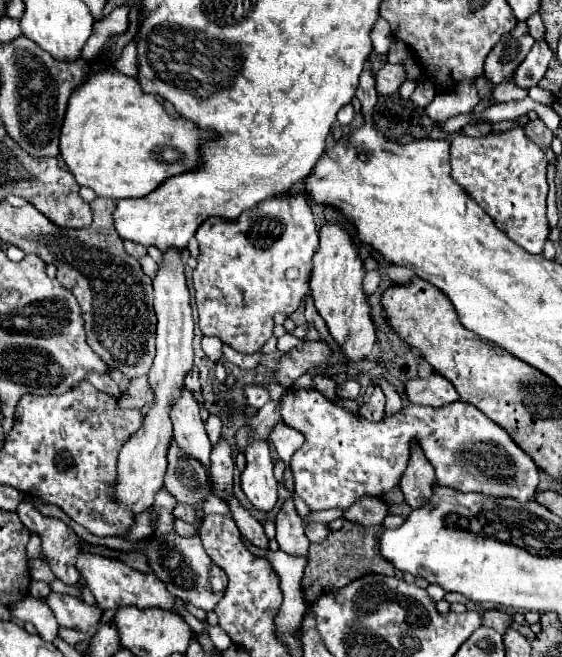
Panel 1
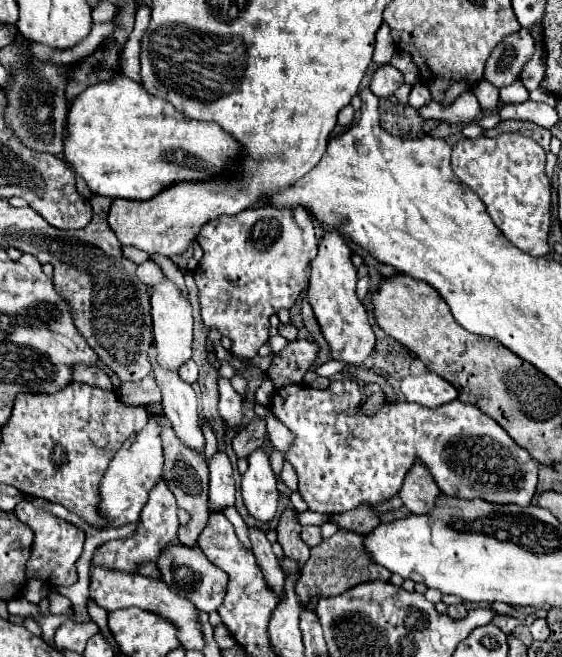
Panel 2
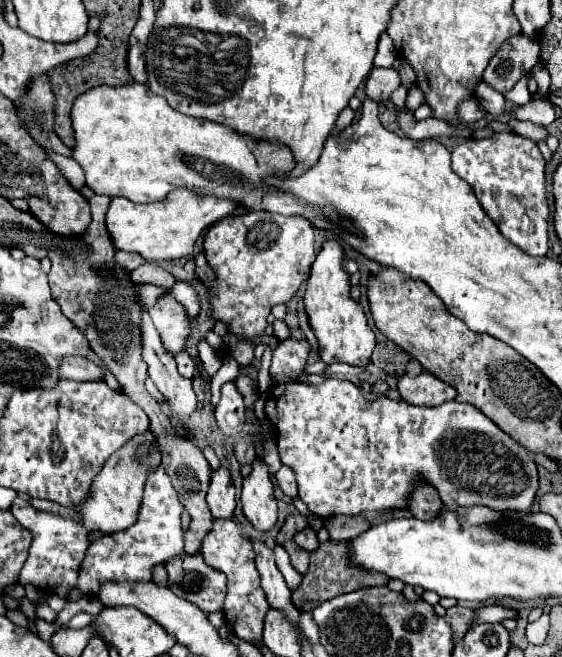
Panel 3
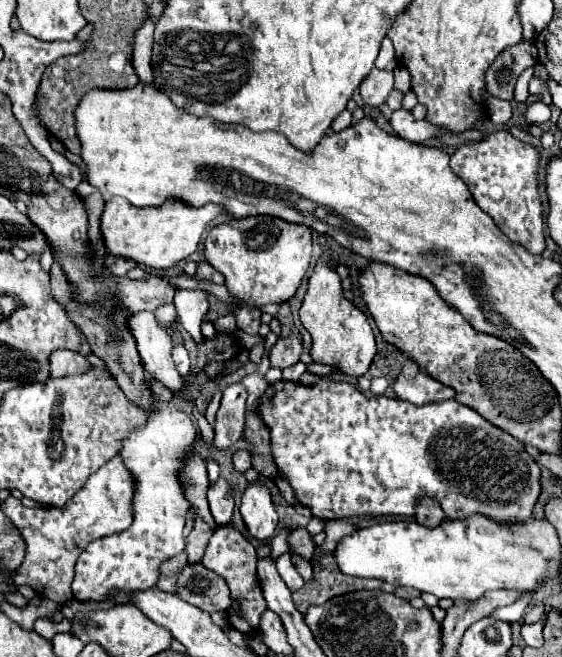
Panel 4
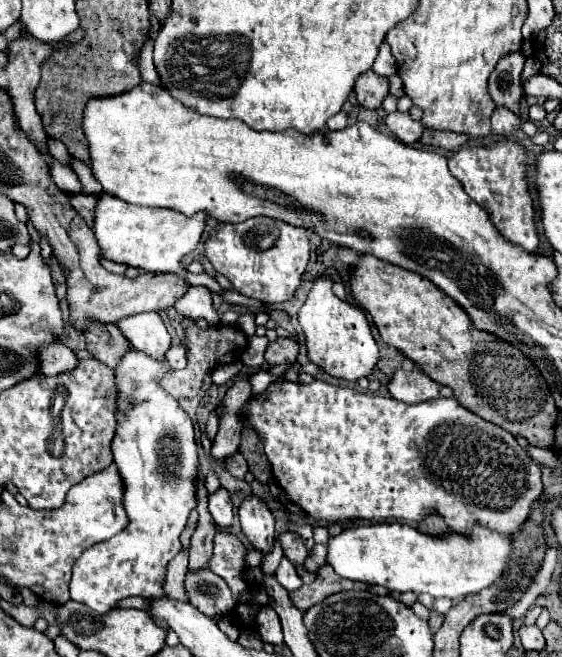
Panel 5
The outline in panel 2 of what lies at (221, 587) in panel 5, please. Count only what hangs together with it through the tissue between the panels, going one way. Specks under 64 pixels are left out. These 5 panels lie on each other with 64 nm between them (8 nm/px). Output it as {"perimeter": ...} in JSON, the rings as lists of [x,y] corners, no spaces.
{"perimeter":[[[170,544],[168,548],[164,548],[164,552],[160,552],[156,566],[162,574],[162,580],[168,584],[168,588],[172,588],[172,592],[176,592],[178,596],[190,600],[198,610],[204,610],[210,614],[218,610],[218,606],[222,604],[228,576],[222,570],[218,570],[212,562],[206,560],[198,544],[196,548],[184,548],[184,544]]]}

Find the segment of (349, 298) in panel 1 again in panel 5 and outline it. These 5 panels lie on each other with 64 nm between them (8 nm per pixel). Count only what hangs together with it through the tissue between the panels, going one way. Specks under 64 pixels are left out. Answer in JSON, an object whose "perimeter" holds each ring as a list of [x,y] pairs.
{"perimeter":[[[318,276],[314,280],[304,306],[298,312],[298,322],[306,334],[310,362],[322,366],[330,376],[356,382],[364,376],[370,376],[372,368],[378,362],[378,346],[364,312],[360,308],[354,308],[350,302],[340,300],[334,294],[332,286],[334,282],[326,276]]]}

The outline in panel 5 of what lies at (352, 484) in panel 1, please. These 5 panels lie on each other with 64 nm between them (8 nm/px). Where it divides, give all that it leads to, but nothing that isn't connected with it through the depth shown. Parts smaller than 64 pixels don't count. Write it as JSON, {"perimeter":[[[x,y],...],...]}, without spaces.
{"perimeter":[[[276,380],[264,390],[262,396],[254,396],[248,400],[248,404],[244,406],[244,416],[246,416],[248,426],[252,426],[258,432],[258,436],[264,438],[264,452],[266,452],[268,462],[272,466],[272,474],[276,476],[278,484],[284,488],[288,498],[294,504],[298,504],[308,516],[316,518],[322,524],[344,522],[344,520],[354,520],[354,518],[364,518],[364,520],[398,518],[398,520],[406,520],[406,522],[420,522],[426,516],[426,512],[436,510],[444,516],[448,528],[454,532],[460,532],[460,534],[468,532],[474,522],[480,522],[480,524],[492,528],[494,532],[514,534],[528,520],[532,504],[542,496],[542,480],[540,480],[542,470],[538,464],[534,464],[530,454],[516,442],[516,438],[510,432],[502,430],[500,426],[486,422],[478,414],[466,410],[454,398],[438,398],[438,400],[428,400],[428,402],[420,402],[420,404],[410,406],[410,404],[398,402],[394,398],[368,396],[368,394],[356,392],[352,388],[332,386],[332,384],[326,384],[320,380],[316,380],[312,384],[296,384],[296,382],[288,382],[288,380]]]}

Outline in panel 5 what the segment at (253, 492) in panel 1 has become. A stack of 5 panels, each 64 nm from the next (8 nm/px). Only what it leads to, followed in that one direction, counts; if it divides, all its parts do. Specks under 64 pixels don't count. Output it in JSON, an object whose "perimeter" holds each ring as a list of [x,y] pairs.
{"perimeter":[[[248,496],[240,506],[240,524],[254,548],[268,554],[274,544],[274,514],[258,496]]]}

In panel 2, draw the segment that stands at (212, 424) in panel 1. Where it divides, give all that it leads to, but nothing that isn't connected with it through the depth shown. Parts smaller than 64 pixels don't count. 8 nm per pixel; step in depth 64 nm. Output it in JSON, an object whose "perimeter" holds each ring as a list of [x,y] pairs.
{"perimeter":[[[202,422],[202,430],[204,430],[204,436],[206,436],[206,458],[210,458],[218,450],[216,432],[210,430],[210,424],[208,422]]]}

